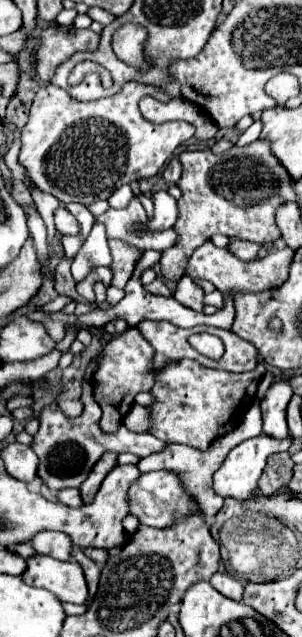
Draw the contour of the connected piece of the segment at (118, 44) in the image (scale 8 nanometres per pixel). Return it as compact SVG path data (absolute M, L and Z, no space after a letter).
M122 25L112 37L112 49L124 63L142 67L144 41L146 29L142 25Z

